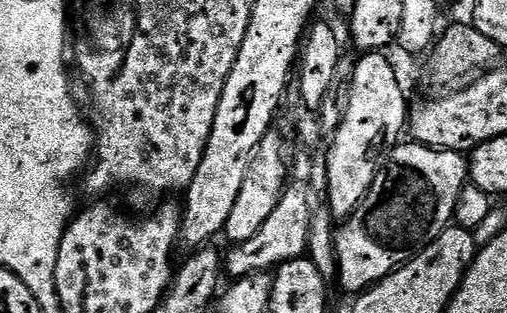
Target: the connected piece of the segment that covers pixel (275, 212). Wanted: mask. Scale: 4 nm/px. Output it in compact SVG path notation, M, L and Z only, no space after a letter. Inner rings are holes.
M287 186L276 209L272 209L272 217L264 221L260 233L253 235L249 241L233 244L234 252L231 253L230 259L228 255L228 267L230 263L231 269L236 273L235 276L245 277L255 273L266 273L277 268L279 263L303 258L309 252L310 230L316 207L315 204L310 204L311 192L305 186L302 187Z

